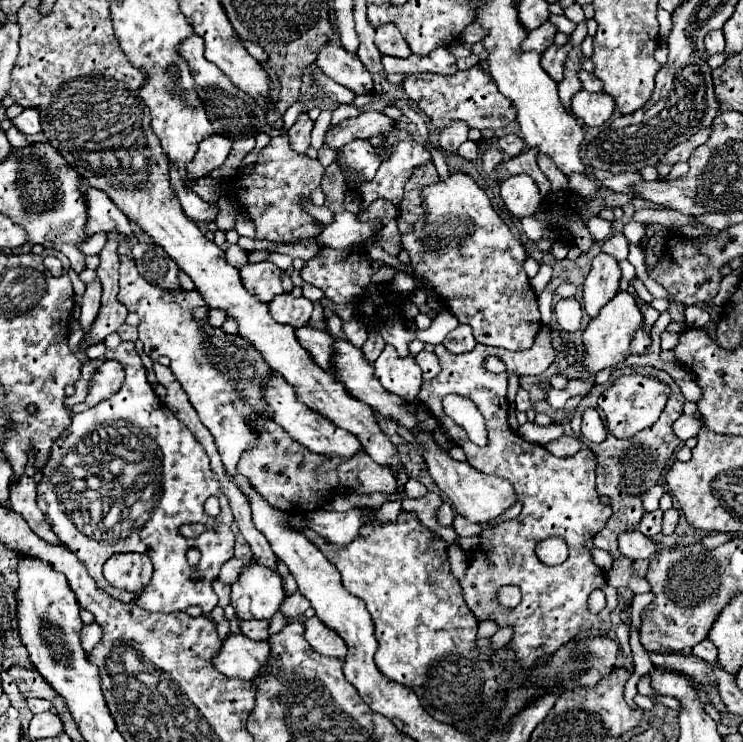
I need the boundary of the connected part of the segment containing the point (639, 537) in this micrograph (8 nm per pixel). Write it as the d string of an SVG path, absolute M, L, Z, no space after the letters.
M638 530L622 532L618 536L618 548L624 556L632 560L650 560L658 552L656 542Z

